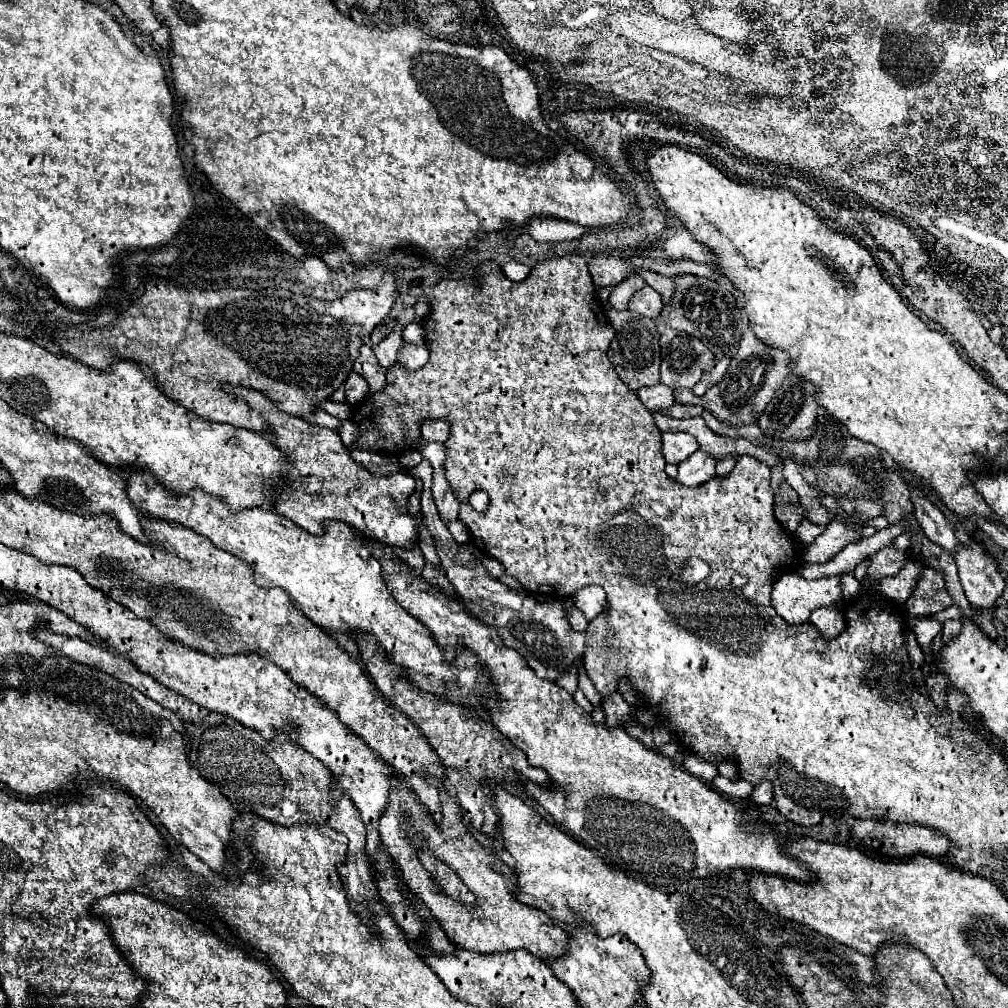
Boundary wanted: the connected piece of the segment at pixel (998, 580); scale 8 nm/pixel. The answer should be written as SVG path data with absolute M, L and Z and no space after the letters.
M973 538L969 546L961 544L953 558L971 606L975 610L991 610L1005 588L1005 580L999 574L995 558L977 542L977 538Z

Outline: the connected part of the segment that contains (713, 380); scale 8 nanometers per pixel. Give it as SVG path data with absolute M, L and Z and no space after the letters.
M723 356L723 358L717 362L717 366L713 366L713 368L707 370L707 372L703 372L701 380L699 380L699 382L695 384L695 388L693 388L693 394L703 396L711 386L715 386L715 384L721 380L721 376L725 374L727 366L729 366L729 356Z

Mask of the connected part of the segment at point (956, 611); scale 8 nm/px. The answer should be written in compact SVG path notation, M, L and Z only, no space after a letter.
M952 605L949 608L938 612L935 614L935 620L937 622L943 623L945 620L952 619L952 620L959 620L961 619L963 613L961 608L958 606Z

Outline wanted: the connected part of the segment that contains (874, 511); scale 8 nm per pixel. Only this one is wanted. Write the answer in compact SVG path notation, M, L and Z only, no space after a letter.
M843 496L843 498L837 498L837 506L845 512L845 514L853 514L853 518L861 524L881 516L883 512L883 506L877 504L877 502L871 502L871 500L865 500L865 498L849 498L849 496Z

